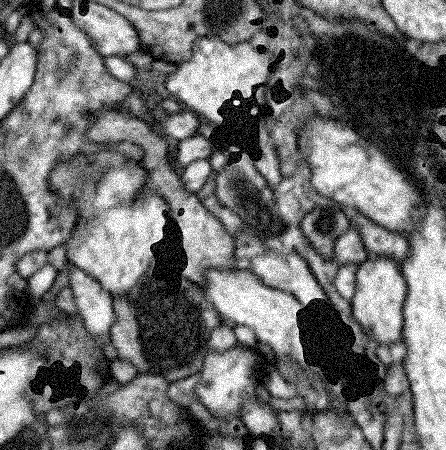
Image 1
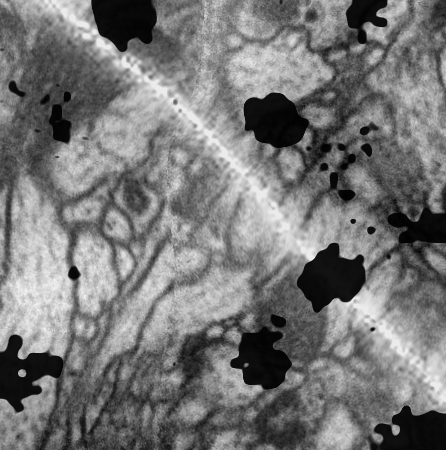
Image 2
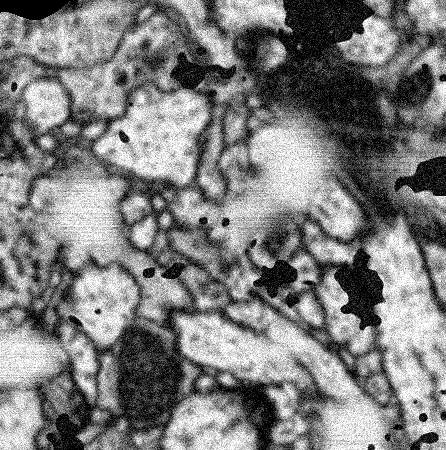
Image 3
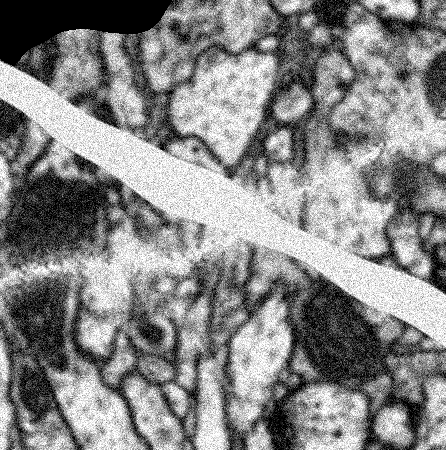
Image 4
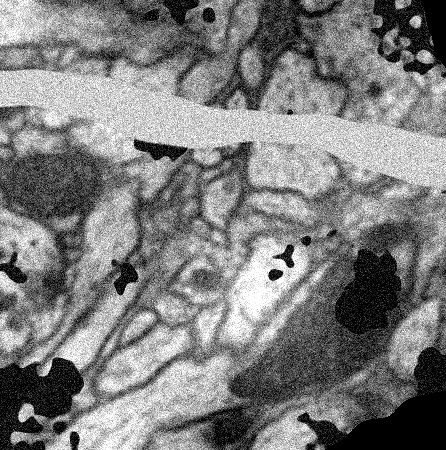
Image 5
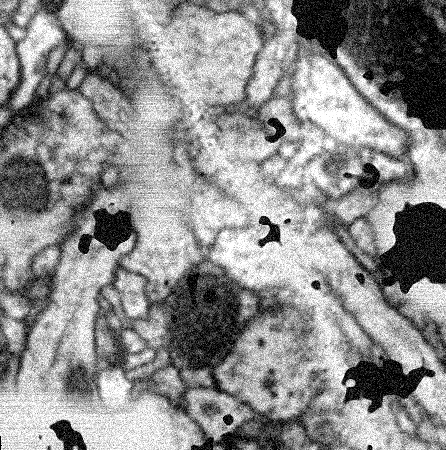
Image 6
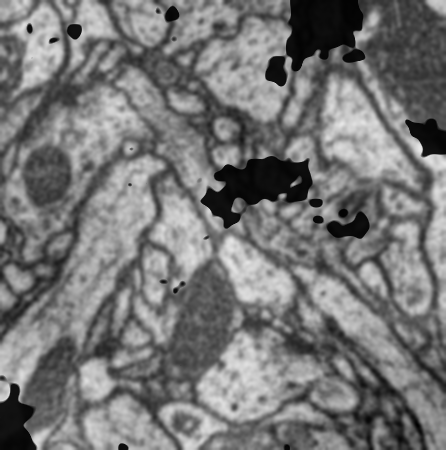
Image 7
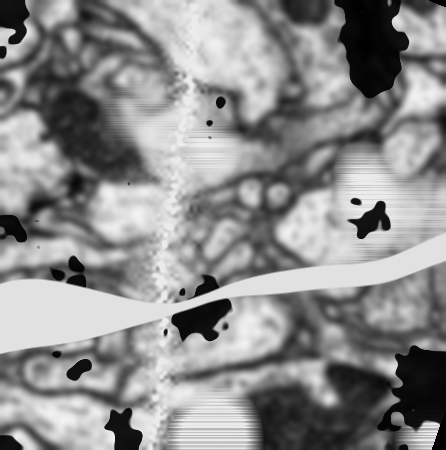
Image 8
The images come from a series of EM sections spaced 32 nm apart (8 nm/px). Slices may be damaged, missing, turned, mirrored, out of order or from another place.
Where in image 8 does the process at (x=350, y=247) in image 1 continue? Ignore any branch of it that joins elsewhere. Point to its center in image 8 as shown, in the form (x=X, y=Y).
(x=111, y=340)

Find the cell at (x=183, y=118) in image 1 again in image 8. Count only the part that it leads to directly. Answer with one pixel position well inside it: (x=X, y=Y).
(x=322, y=157)

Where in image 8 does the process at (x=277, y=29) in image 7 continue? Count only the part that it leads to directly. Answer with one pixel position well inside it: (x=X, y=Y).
(x=318, y=230)

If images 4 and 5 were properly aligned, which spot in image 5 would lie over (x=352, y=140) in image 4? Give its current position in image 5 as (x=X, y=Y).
(x=203, y=50)

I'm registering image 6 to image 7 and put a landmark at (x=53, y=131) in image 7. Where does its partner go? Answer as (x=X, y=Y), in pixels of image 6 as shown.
(x=23, y=144)

